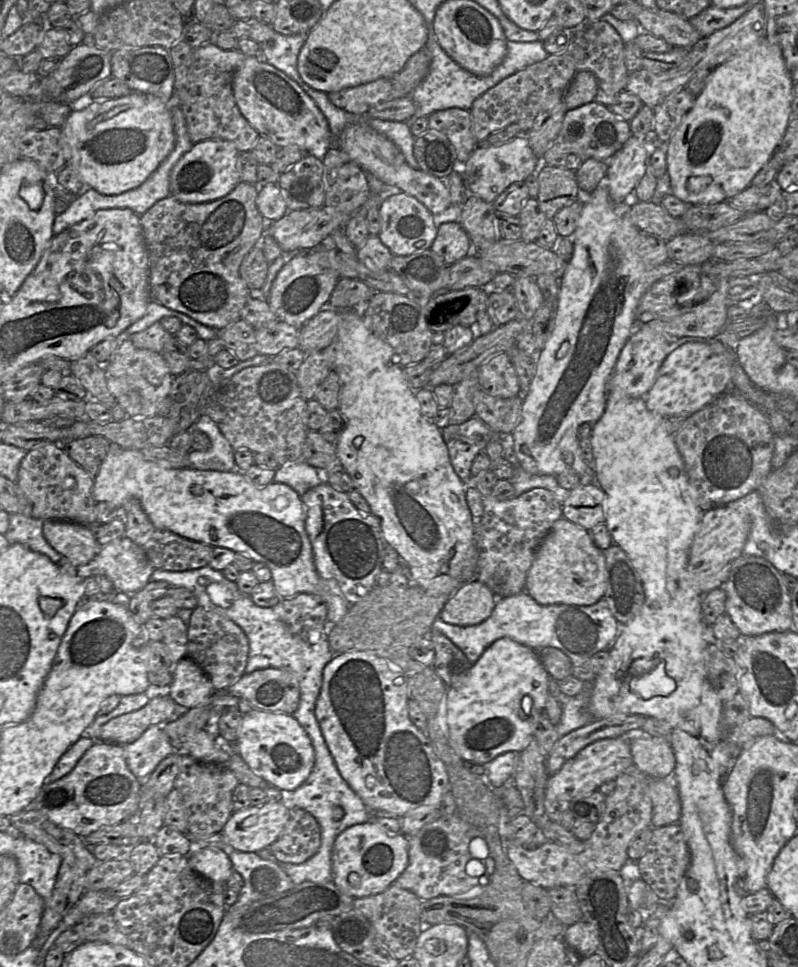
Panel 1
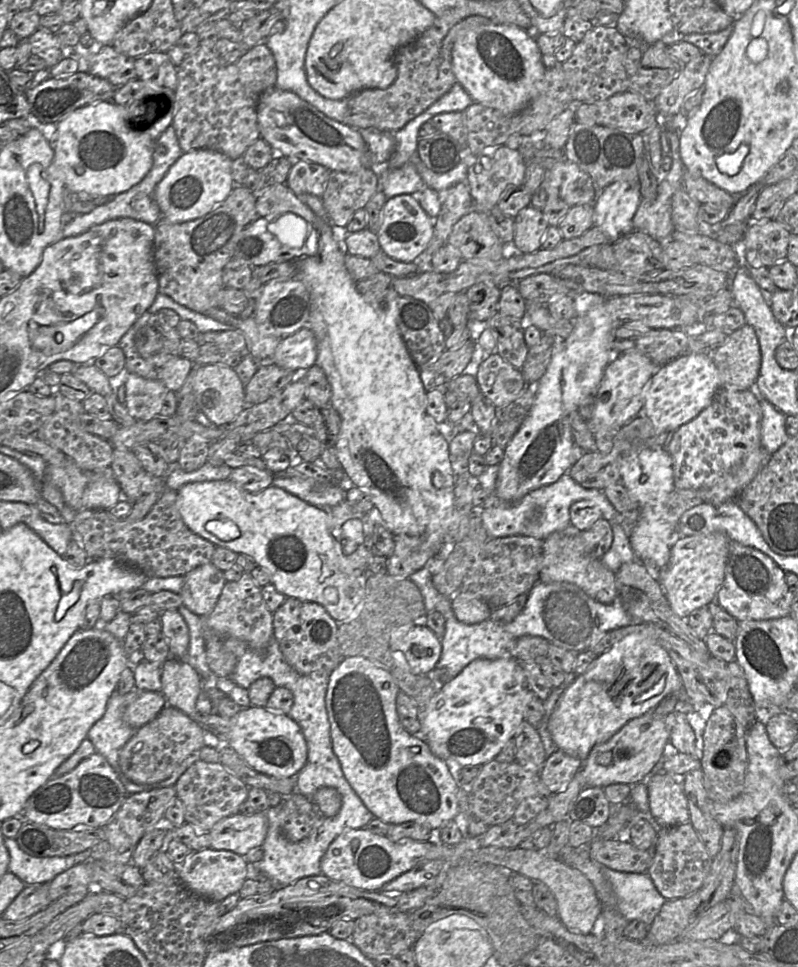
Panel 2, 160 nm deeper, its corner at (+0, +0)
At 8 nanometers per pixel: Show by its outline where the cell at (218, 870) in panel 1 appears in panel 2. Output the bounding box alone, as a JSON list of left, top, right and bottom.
[176,848,247,902]

